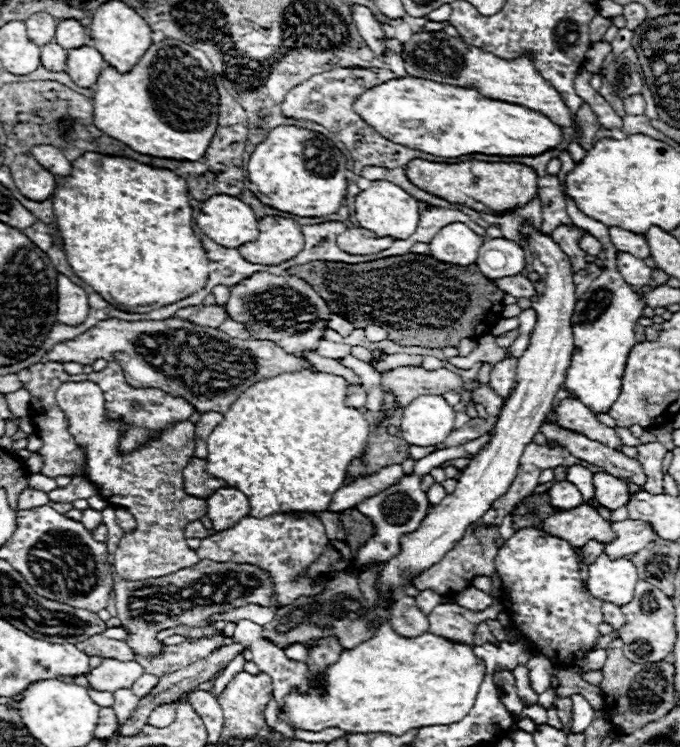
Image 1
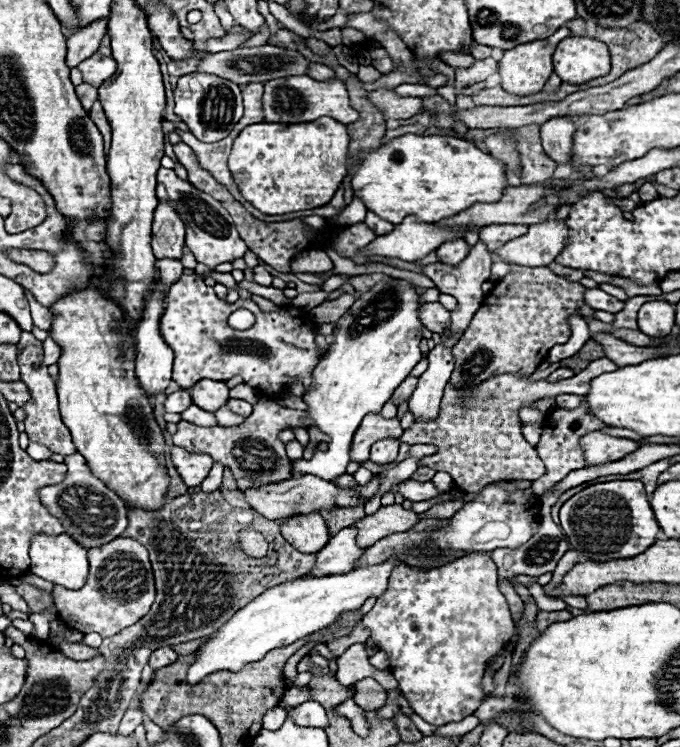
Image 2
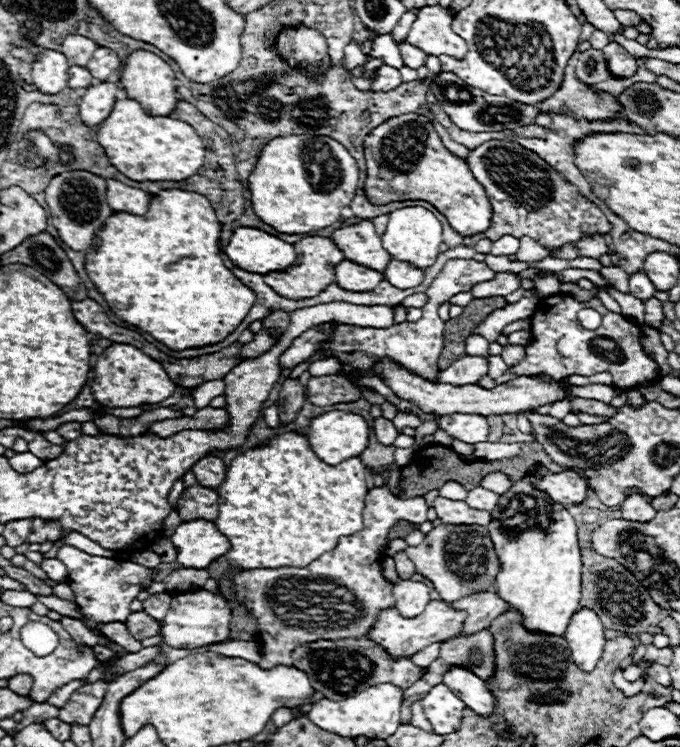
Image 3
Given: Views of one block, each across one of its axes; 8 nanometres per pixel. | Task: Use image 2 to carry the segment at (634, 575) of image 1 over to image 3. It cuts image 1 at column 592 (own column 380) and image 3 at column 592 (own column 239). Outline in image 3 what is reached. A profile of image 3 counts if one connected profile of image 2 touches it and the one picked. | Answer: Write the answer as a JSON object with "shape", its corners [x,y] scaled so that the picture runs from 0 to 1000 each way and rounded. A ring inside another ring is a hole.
{"shape":[[[850,817],[841,827],[838,835],[832,841],[829,849],[835,867],[841,873],[841,884],[847,886],[847,892],[859,900],[868,900],[876,894],[879,884],[885,881],[888,873],[888,838],[879,827],[879,822],[874,822],[874,817]]]}

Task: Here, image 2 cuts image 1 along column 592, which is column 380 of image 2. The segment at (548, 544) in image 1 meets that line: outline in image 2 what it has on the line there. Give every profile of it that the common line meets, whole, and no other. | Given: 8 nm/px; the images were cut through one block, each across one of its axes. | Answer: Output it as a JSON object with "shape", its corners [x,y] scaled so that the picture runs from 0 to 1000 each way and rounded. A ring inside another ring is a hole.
{"shape":[[[691,742],[629,766],[585,758],[574,771],[571,790],[553,803],[550,814],[532,827],[532,833],[547,843],[544,854],[556,859],[559,870],[571,873],[574,897],[606,950],[638,972],[676,967],[700,953],[700,948],[718,934],[718,926],[712,926],[706,916],[715,886],[729,878],[756,849],[756,833],[744,801],[732,790],[729,758],[718,742]]]}

